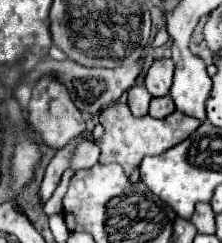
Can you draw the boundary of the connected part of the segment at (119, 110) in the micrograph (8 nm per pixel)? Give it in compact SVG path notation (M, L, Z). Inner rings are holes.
M115 103L107 109L103 109L99 113L99 121L105 127L103 137L95 139L95 143L101 149L99 163L119 163L125 169L127 175L131 175L141 165L143 157L165 153L167 149L175 147L185 137L189 137L201 125L201 121L197 121L197 119L193 119L193 117L181 113L181 111L175 111L165 119L153 119L149 115L137 119L137 117L131 115L131 111L125 103Z

